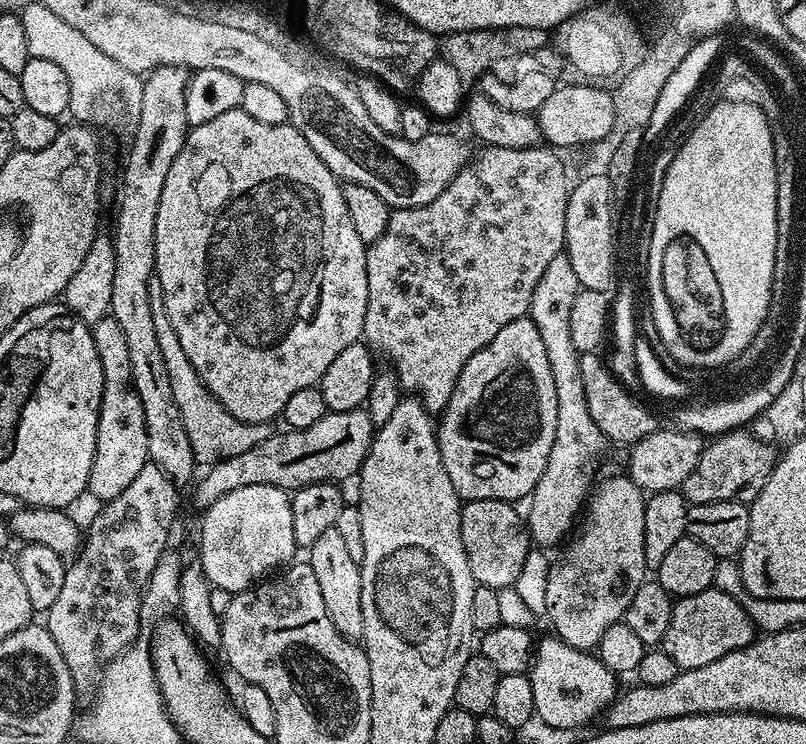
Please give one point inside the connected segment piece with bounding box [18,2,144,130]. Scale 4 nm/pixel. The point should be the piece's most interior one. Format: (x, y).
(101, 92)

